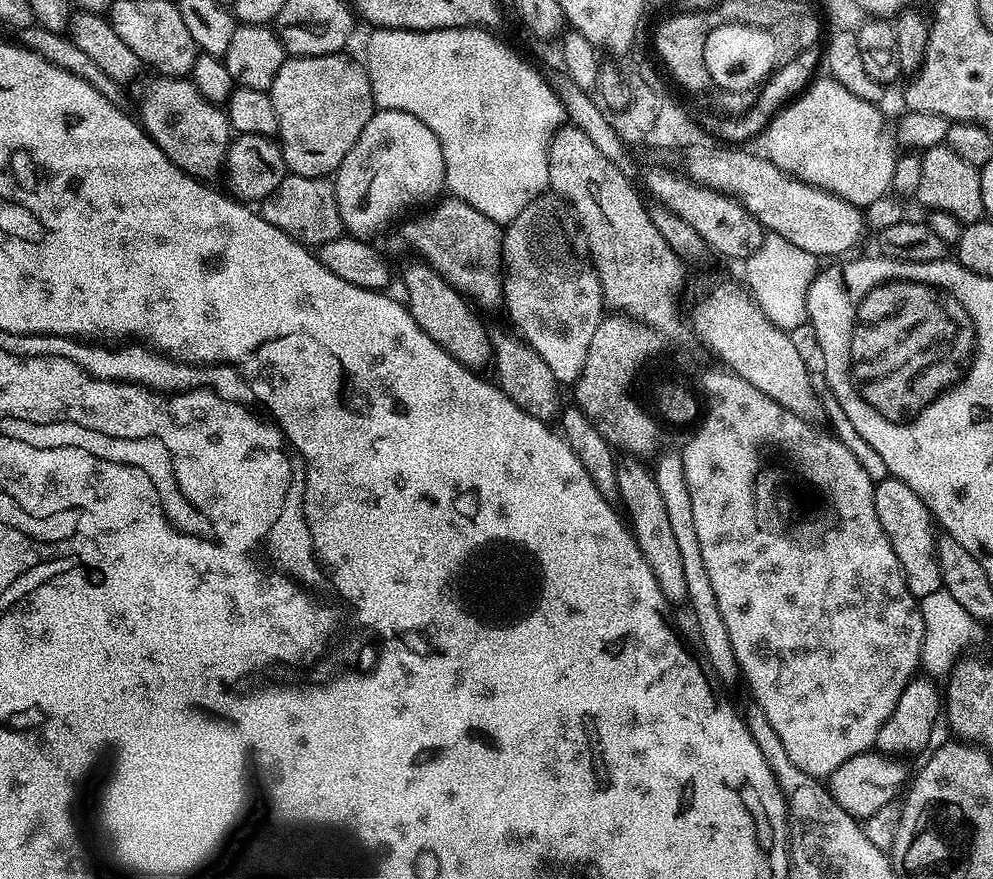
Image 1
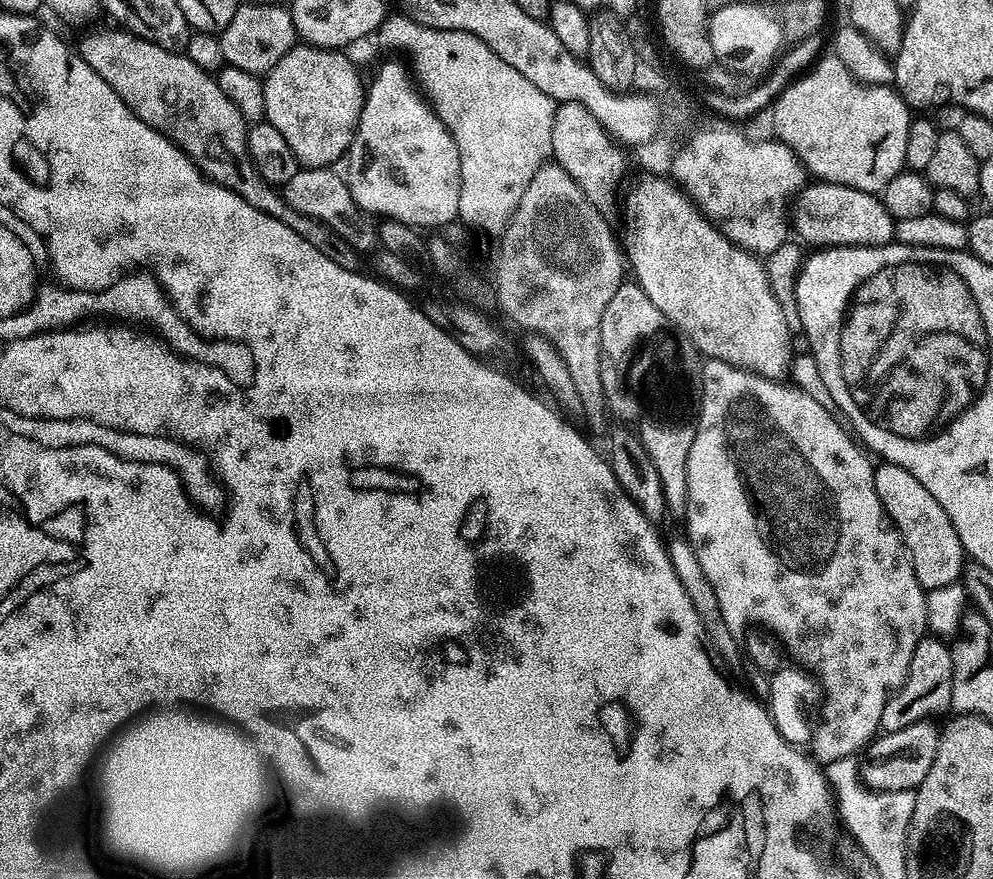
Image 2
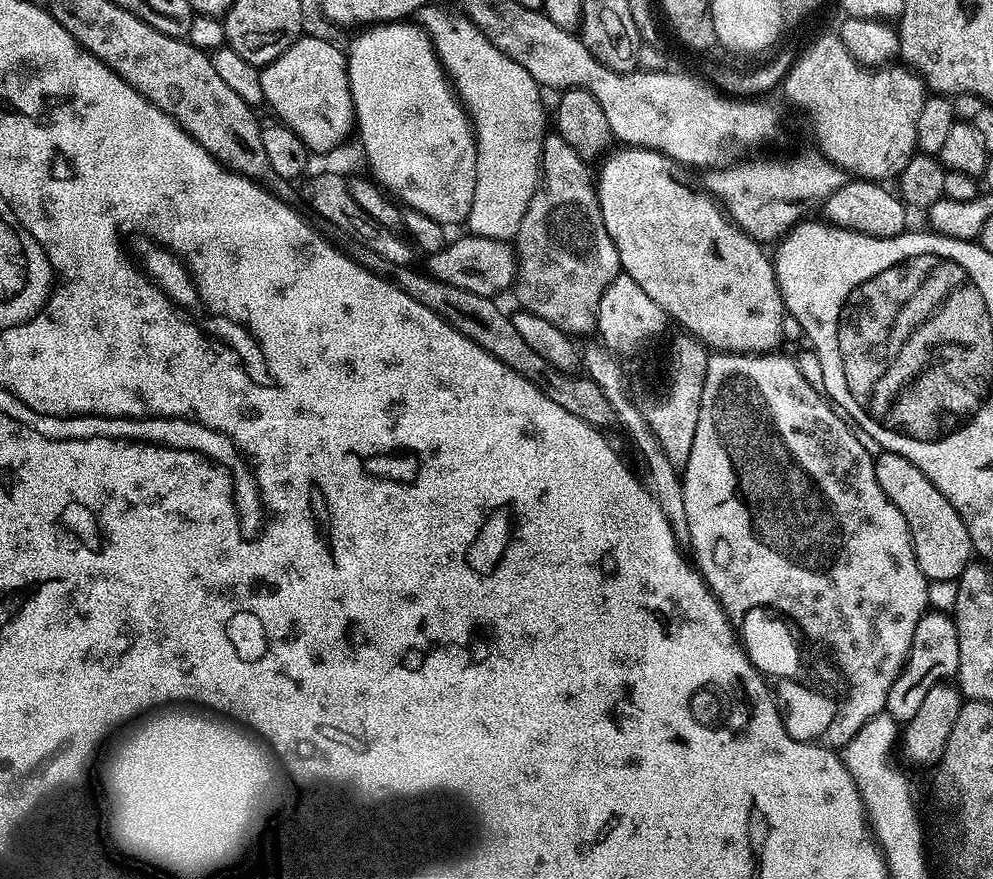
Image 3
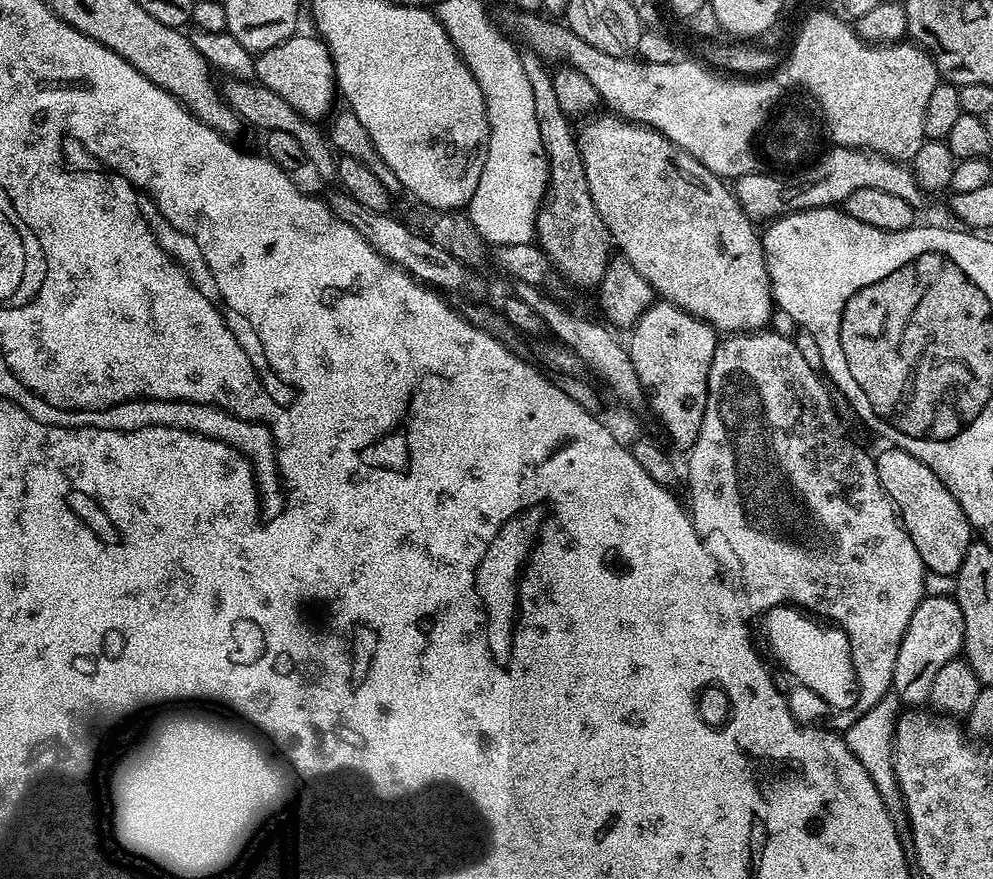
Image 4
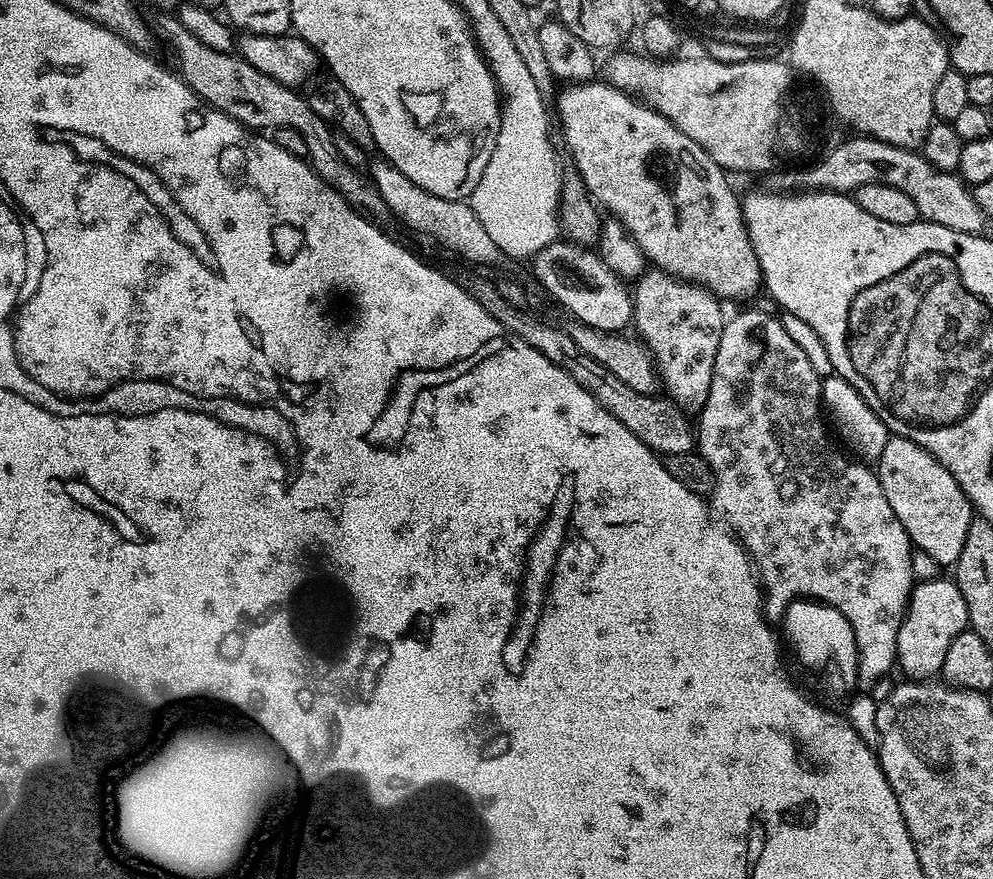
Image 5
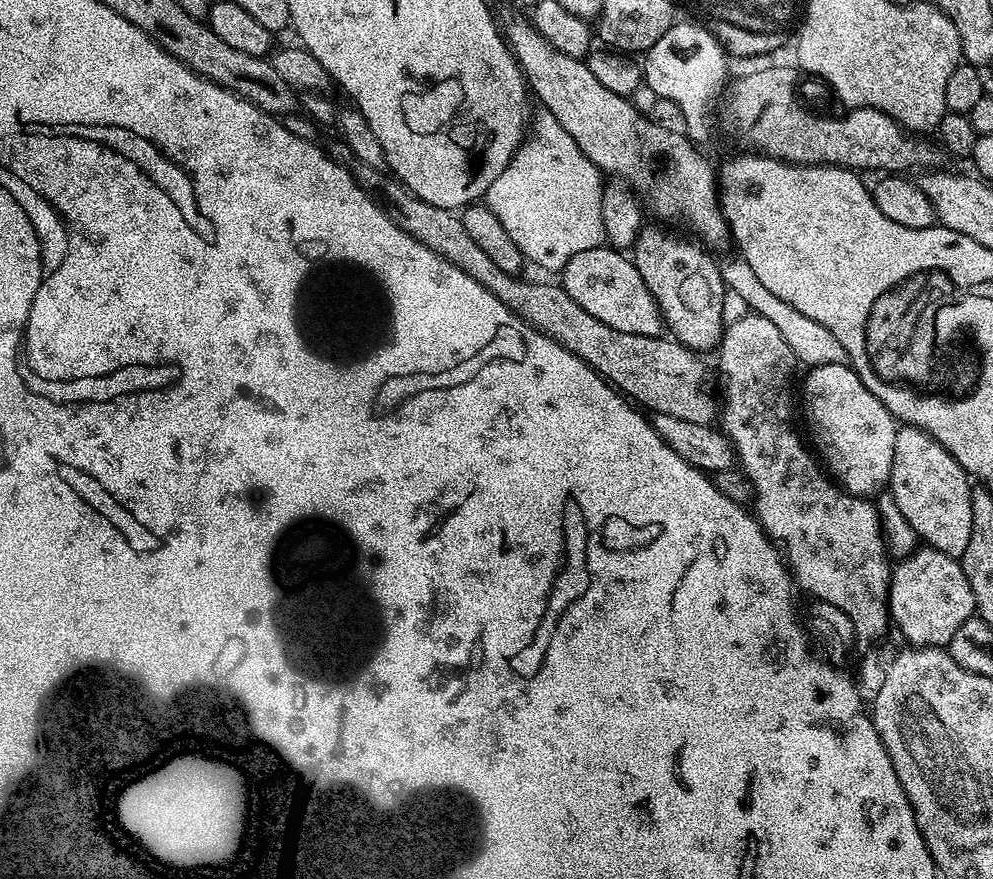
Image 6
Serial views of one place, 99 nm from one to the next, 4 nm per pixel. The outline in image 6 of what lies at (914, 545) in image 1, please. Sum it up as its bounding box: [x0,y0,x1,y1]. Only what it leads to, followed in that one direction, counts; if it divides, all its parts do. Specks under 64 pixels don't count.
[887,426,974,558]

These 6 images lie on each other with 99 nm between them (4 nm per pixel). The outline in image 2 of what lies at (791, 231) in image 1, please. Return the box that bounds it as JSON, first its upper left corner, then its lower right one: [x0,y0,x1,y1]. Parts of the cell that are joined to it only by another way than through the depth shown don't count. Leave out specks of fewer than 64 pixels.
[790,182,896,250]

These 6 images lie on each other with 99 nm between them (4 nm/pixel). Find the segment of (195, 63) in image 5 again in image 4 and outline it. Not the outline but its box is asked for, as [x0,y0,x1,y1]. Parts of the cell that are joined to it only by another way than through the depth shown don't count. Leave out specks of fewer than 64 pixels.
[222,79,337,181]

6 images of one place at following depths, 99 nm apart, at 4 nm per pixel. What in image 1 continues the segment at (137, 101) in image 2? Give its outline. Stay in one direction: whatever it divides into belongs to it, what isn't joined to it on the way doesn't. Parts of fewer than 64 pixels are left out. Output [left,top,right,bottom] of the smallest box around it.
[139,74,234,182]

